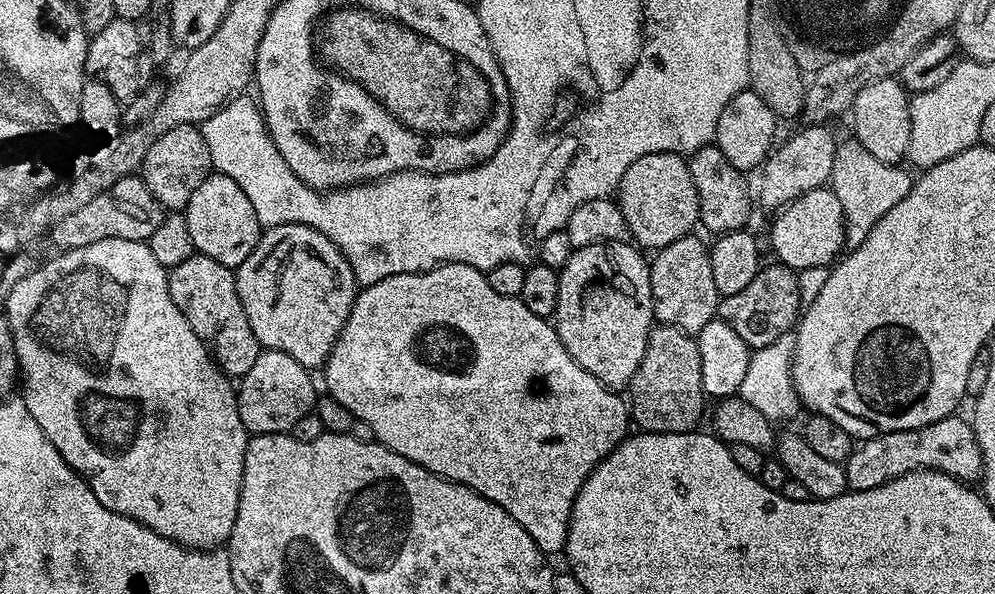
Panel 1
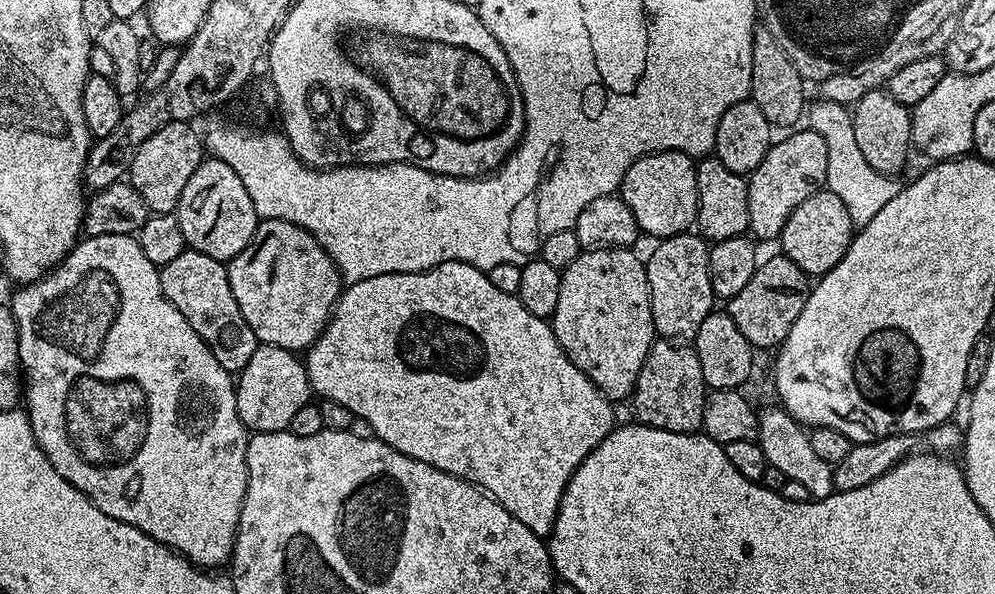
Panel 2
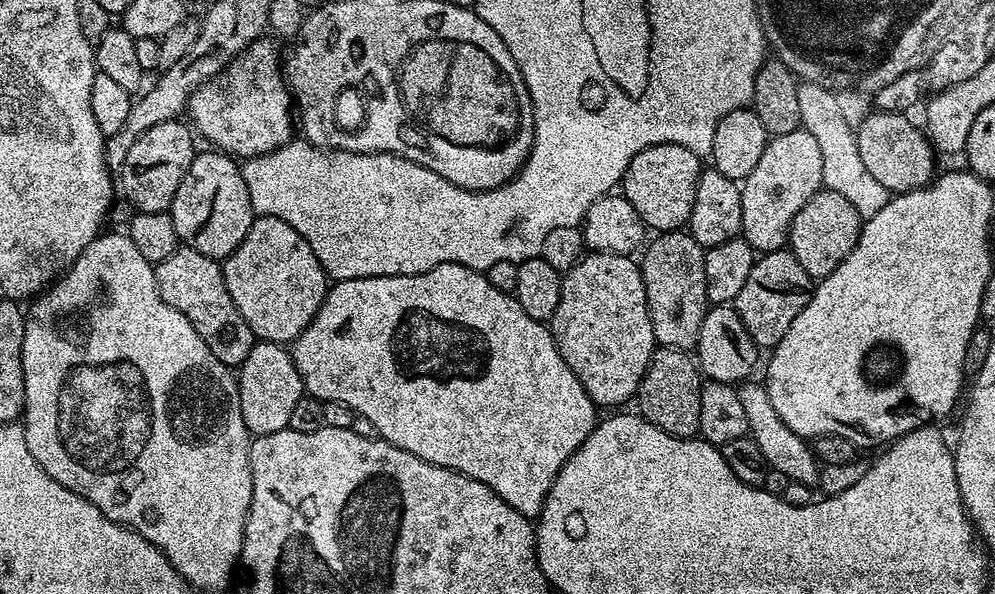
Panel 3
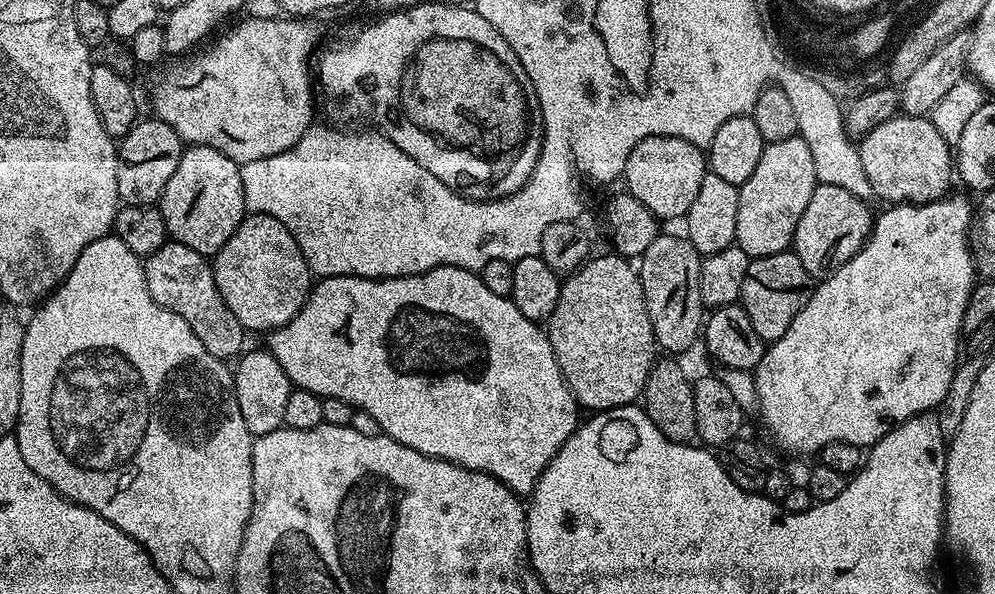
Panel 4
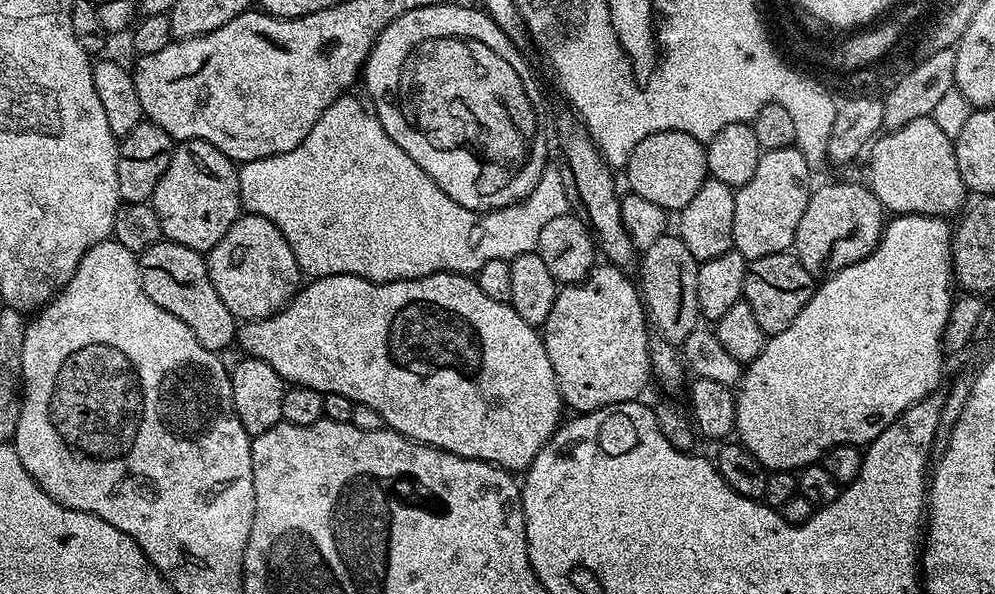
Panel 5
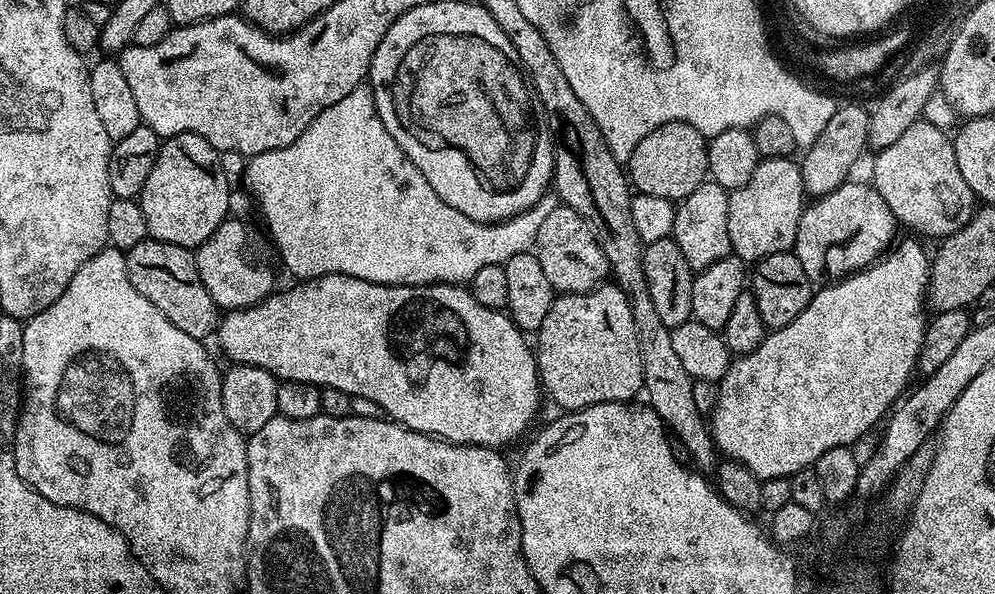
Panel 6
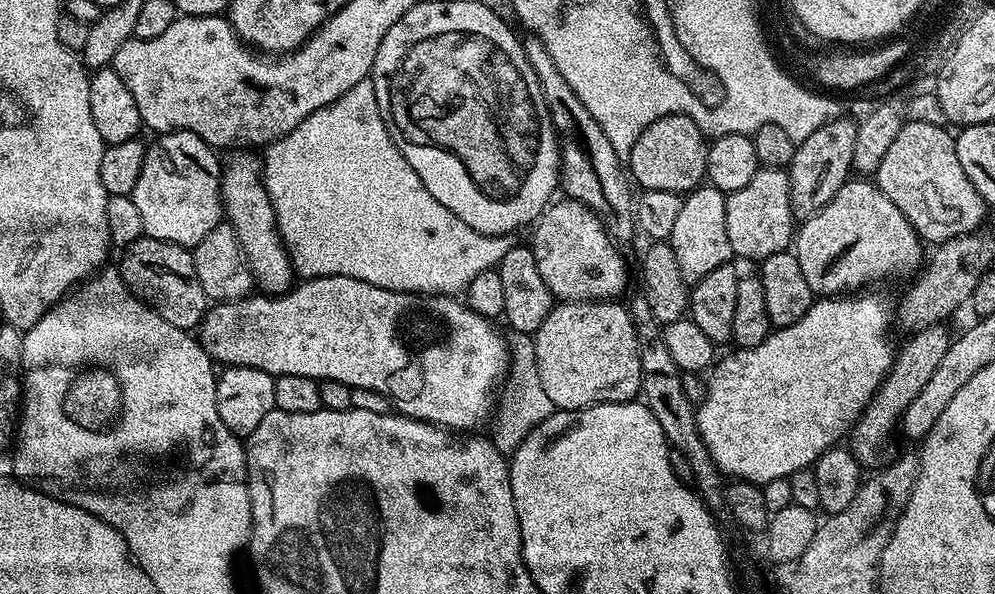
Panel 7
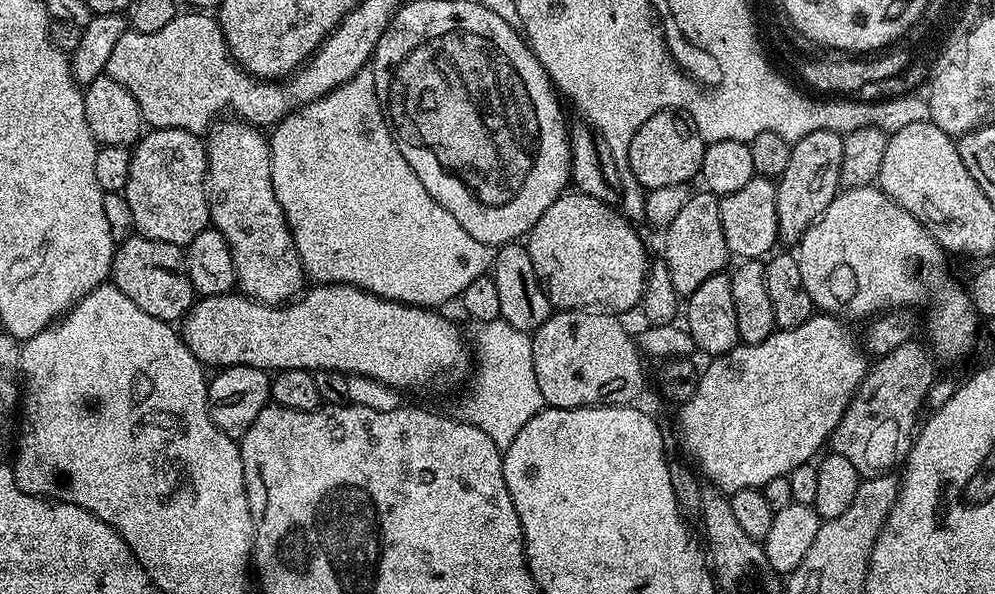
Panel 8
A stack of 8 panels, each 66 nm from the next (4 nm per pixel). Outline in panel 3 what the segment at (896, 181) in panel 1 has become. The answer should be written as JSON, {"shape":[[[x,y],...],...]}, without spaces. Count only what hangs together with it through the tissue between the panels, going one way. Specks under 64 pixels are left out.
{"shape":[[[818,92],[812,94],[814,100],[800,100],[800,122],[803,128],[814,138],[818,138],[818,150],[822,150],[822,178],[823,187],[834,194],[842,194],[854,210],[858,210],[861,218],[878,214],[882,206],[890,199],[890,193],[878,178],[870,175],[870,170],[862,166],[862,154],[858,154],[858,142],[854,131],[853,121],[848,121],[846,108],[841,103],[832,108],[828,100],[818,100]]]}

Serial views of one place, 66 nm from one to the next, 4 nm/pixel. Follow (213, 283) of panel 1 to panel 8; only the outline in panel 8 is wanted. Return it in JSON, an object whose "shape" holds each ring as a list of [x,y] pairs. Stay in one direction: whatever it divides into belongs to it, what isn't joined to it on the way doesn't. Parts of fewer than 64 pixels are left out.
{"shape":[[[139,234],[119,241],[112,253],[111,283],[116,285],[134,306],[139,306],[159,320],[179,321],[194,303],[192,283],[184,269],[184,254],[181,245],[158,242]]]}

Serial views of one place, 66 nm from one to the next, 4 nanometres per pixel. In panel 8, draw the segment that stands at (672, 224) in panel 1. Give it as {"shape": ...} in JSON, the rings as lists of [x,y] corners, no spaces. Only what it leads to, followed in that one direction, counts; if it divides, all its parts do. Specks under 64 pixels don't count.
{"shape":[[[679,110],[659,112],[636,128],[634,138],[628,143],[628,165],[645,190],[688,184],[699,177],[705,147],[696,123],[687,114]]]}

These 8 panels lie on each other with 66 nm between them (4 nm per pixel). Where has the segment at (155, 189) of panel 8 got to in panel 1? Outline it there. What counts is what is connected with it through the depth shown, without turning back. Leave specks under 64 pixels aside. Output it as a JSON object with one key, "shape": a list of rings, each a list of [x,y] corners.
{"shape":[[[213,171],[190,194],[190,202],[182,215],[186,218],[186,226],[190,226],[192,247],[201,256],[214,258],[214,262],[222,262],[222,266],[237,269],[246,258],[250,258],[250,250],[260,241],[262,226],[258,222],[258,214],[254,214],[254,206],[250,206],[250,198],[242,194],[242,186],[228,178],[226,174]]]}

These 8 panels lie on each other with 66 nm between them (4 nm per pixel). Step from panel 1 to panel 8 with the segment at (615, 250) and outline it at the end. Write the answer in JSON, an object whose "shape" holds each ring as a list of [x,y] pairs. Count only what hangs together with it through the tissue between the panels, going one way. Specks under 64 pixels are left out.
{"shape":[[[563,310],[553,311],[551,316],[542,322],[542,326],[537,332],[531,333],[532,353],[534,354],[534,378],[538,378],[538,390],[542,390],[542,398],[545,405],[549,408],[599,408],[601,406],[628,406],[633,403],[632,400],[644,388],[644,368],[640,365],[642,353],[638,347],[637,341],[620,325],[621,317],[611,312],[603,310],[581,310],[579,312],[566,312]]]}

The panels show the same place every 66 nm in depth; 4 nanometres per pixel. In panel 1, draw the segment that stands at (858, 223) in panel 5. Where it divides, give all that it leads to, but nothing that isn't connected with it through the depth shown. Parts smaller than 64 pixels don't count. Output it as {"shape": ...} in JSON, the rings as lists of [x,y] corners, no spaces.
{"shape":[[[831,187],[815,188],[802,194],[797,200],[785,204],[775,216],[772,248],[776,251],[775,259],[787,268],[828,268],[845,251],[842,202],[838,202]]]}

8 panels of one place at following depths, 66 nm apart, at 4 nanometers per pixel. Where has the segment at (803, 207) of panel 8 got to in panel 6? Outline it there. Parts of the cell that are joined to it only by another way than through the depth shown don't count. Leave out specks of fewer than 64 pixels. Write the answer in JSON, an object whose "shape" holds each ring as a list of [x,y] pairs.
{"shape":[[[863,103],[843,104],[834,110],[826,130],[803,153],[804,160],[799,161],[802,170],[802,182],[809,197],[819,198],[830,194],[839,184],[845,183],[852,172],[852,167],[860,160],[860,155],[868,148],[869,119],[864,119]]]}

